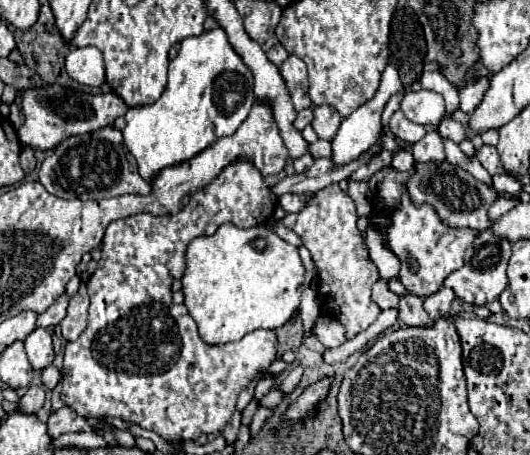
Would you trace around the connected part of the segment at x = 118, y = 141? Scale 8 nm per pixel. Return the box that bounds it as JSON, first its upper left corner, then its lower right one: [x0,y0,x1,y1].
[39,127,151,199]

